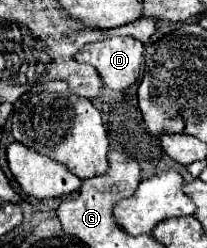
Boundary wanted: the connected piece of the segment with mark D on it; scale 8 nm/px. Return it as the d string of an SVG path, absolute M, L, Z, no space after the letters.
M110 36L106 40L86 44L76 54L76 60L94 66L106 88L124 90L140 76L144 44L132 36Z

